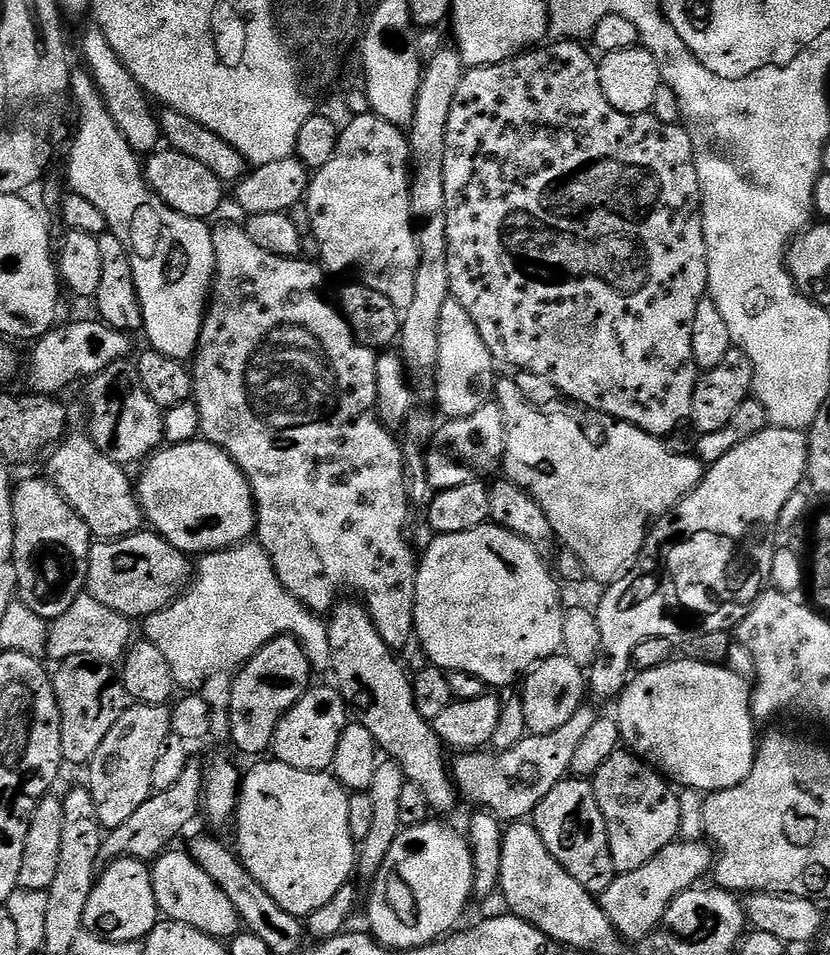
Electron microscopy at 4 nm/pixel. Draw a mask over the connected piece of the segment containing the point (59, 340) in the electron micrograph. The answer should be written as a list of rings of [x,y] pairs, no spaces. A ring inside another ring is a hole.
[[[99,318],[91,319],[76,320],[65,328],[53,327],[51,332],[31,345],[32,353],[28,356],[28,384],[35,395],[56,396],[63,388],[70,387],[75,380],[87,381],[106,370],[106,366],[131,357],[133,337],[129,333],[114,330],[114,326]]]

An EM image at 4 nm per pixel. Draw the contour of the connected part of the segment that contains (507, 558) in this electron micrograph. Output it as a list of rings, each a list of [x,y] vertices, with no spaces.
[[[491,522],[478,526],[474,530],[462,530],[462,534],[437,535],[435,539],[436,541],[425,550],[424,556],[422,552],[418,560],[416,569],[416,631],[414,633],[418,644],[420,640],[425,654],[432,659],[429,661],[435,667],[442,668],[447,673],[454,670],[466,670],[466,674],[474,674],[478,678],[482,678],[485,686],[512,684],[516,679],[519,681],[521,677],[531,672],[541,662],[548,660],[561,651],[562,622],[566,611],[565,605],[560,605],[561,585],[558,583],[553,569],[549,565],[548,568],[544,565],[545,557],[537,552],[534,545]]]

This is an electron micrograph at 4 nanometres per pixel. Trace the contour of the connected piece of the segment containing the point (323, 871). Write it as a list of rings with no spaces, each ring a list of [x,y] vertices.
[[[264,759],[243,773],[234,817],[234,848],[245,870],[270,898],[274,898],[274,902],[278,902],[278,906],[282,906],[282,910],[297,918],[307,918],[314,910],[326,906],[326,902],[353,879],[356,871],[358,844],[350,834],[349,793],[335,775],[328,772],[294,770],[294,766],[286,766],[281,760]]]

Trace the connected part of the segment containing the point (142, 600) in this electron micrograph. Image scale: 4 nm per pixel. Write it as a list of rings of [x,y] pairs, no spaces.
[[[141,530],[135,532],[132,536],[123,536],[121,540],[101,540],[99,542],[93,543],[92,549],[90,550],[90,554],[88,555],[88,578],[86,581],[86,592],[92,595],[94,598],[98,600],[98,602],[102,602],[103,606],[108,606],[110,610],[117,611],[118,614],[125,616],[127,618],[143,618],[149,616],[150,614],[154,614],[158,610],[162,610],[166,607],[167,604],[171,604],[172,601],[177,600],[183,592],[189,587],[190,581],[194,576],[194,564],[185,553],[180,552],[178,549],[173,546],[170,542],[166,542],[164,537],[157,534],[152,530]]]

